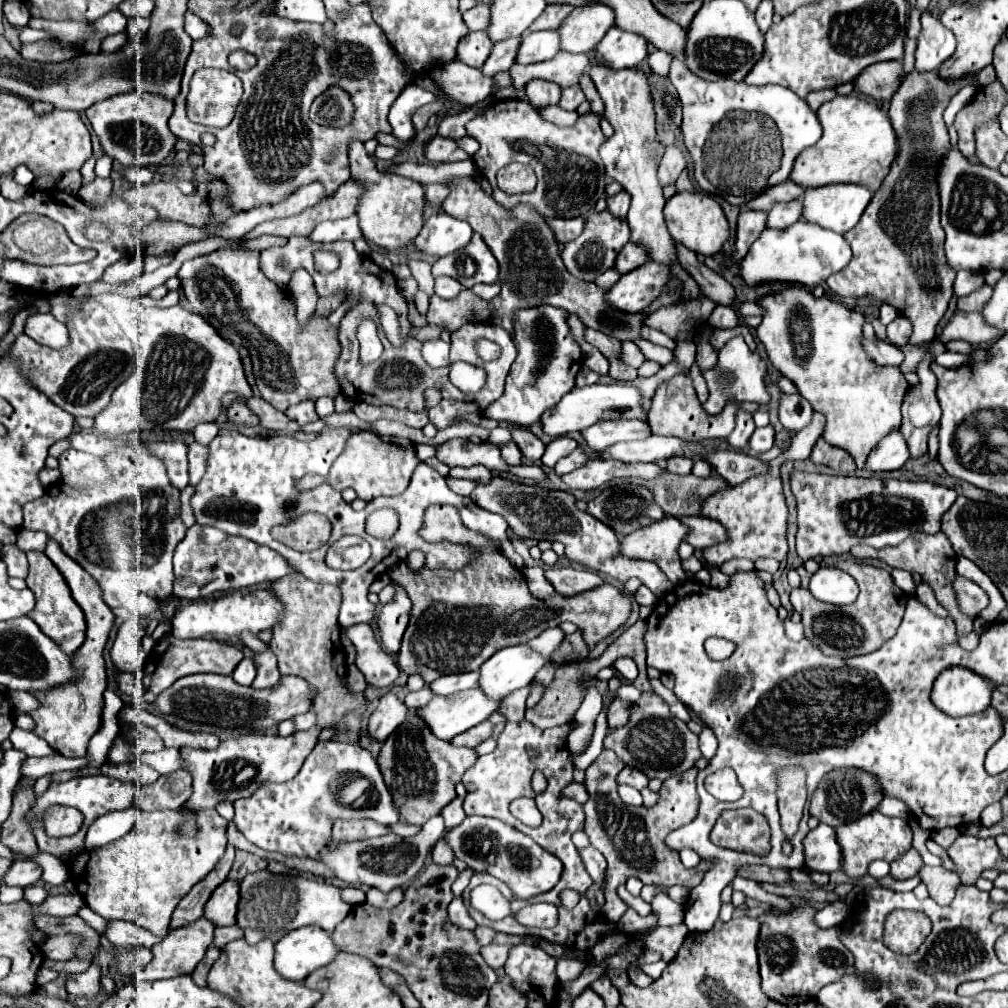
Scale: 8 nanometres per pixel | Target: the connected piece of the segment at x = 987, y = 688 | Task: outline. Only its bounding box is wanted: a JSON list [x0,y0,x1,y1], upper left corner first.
[932,668,994,716]

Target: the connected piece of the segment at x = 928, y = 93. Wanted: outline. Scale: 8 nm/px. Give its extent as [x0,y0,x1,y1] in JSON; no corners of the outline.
[826,68,994,346]

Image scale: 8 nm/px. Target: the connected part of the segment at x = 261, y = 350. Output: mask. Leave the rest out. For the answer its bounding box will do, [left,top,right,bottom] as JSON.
[178,250,340,410]

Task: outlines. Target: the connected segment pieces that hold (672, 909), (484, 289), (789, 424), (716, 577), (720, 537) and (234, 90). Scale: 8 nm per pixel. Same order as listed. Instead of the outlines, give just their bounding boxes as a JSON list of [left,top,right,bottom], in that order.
[[634,894,684,936],[470,282,500,300],[780,394,812,432],[709,567,730,589],[680,516,728,550],[188,68,242,126]]

